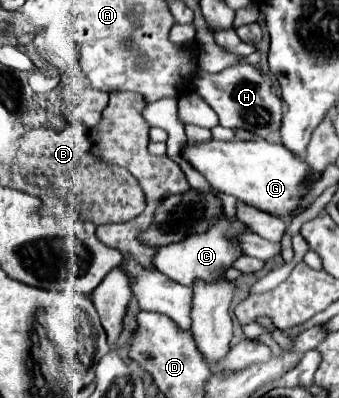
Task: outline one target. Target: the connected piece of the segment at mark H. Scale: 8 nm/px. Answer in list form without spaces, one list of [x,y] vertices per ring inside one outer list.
[[[238,64],[218,74],[198,70],[192,84],[194,92],[210,104],[210,108],[218,114],[220,124],[226,128],[244,128],[250,130],[254,138],[266,140],[268,136],[276,134],[282,126],[282,100],[272,92],[272,86],[264,80],[258,68],[250,64]]]

